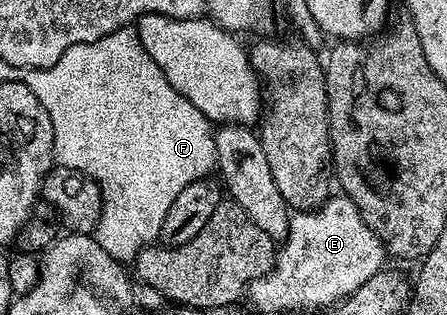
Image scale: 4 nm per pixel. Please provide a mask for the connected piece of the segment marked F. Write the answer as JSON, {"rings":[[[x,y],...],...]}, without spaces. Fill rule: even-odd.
{"rings":[[[131,27],[114,30],[110,34],[106,34],[106,38],[98,38],[94,42],[70,46],[70,50],[66,50],[66,54],[62,54],[62,58],[58,58],[58,62],[54,62],[54,66],[25,71],[22,82],[32,91],[34,98],[38,98],[38,102],[42,102],[46,114],[50,114],[50,126],[54,126],[55,163],[59,167],[73,168],[86,174],[90,179],[96,181],[96,185],[102,190],[104,205],[100,220],[96,223],[94,235],[107,254],[118,262],[135,261],[136,256],[145,246],[155,245],[160,240],[163,219],[166,218],[166,212],[170,209],[174,198],[178,197],[178,194],[190,183],[205,179],[211,173],[208,171],[211,168],[213,171],[217,167],[213,121],[206,119],[185,96],[178,94],[178,90],[174,90],[174,86],[170,86],[170,82],[164,71],[158,66],[158,62],[154,62],[154,58],[150,58],[150,54],[146,54],[140,41],[139,31],[133,30]]]}

